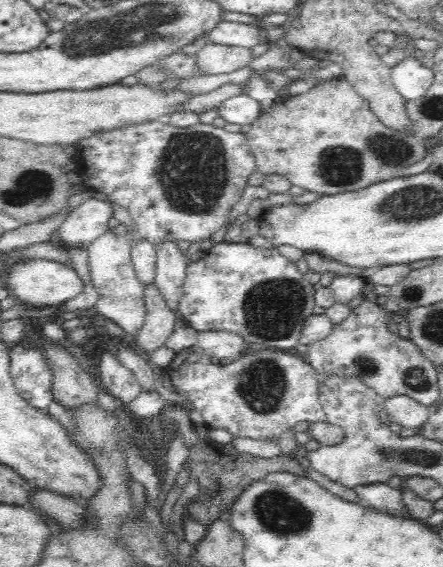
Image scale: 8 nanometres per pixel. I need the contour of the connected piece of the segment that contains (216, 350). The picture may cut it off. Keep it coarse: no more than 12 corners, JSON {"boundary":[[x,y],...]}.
{"boundary":[[199,332],[194,349],[214,358],[236,358],[249,349],[238,335]]}

